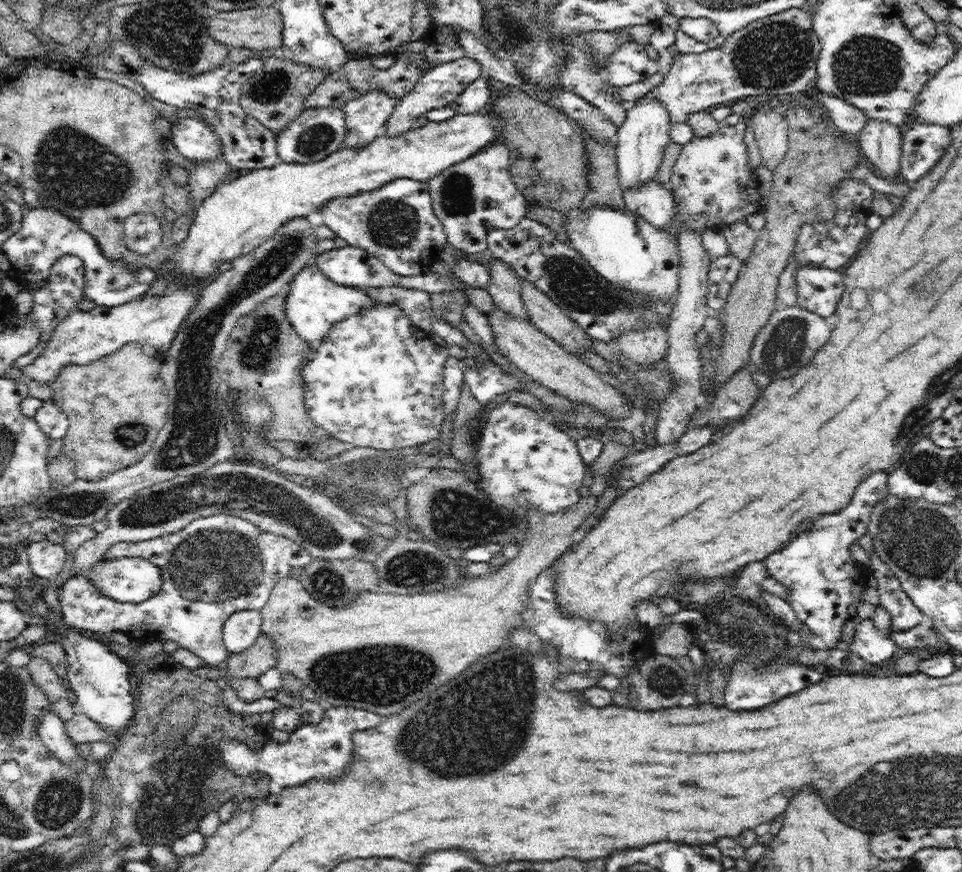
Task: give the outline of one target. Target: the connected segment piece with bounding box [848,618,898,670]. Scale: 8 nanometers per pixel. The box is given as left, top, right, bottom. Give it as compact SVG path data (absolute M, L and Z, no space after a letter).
M856 619L855 633L851 649L868 663L870 670L880 669L884 660L892 658L897 644L885 633L874 626L872 619Z

